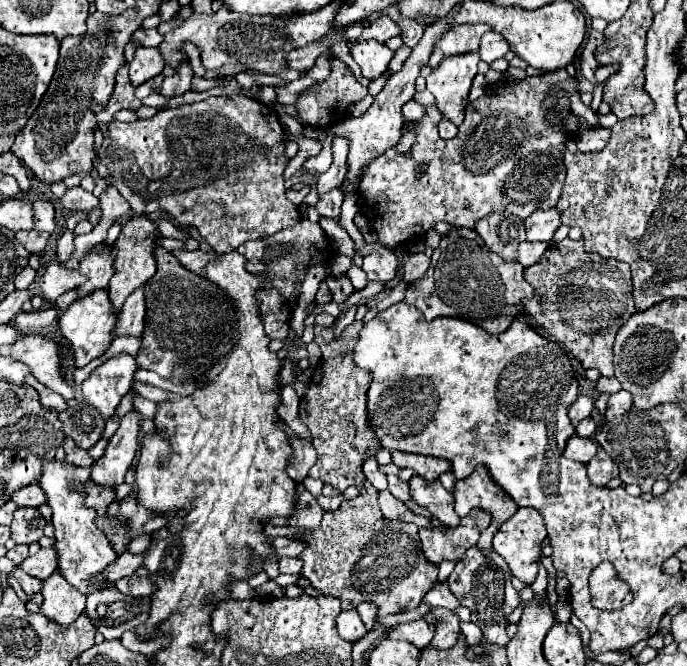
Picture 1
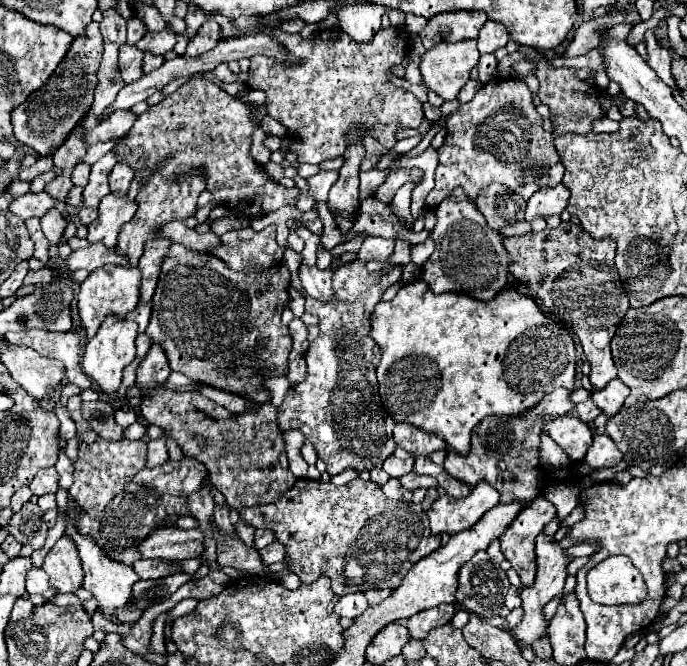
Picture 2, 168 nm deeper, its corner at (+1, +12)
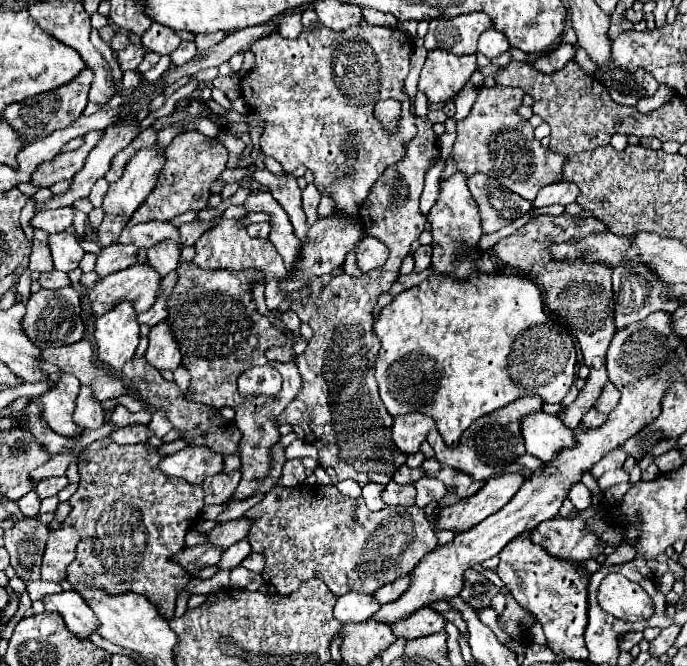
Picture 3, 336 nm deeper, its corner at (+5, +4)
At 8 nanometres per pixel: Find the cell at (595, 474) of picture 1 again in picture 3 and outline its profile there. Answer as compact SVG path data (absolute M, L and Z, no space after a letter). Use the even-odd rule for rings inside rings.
M614 448L614 452L608 452L598 464L594 464L594 468L592 468L592 476L598 480L604 472L622 468L624 462L626 462L626 458L628 458L628 452L626 452L624 448Z

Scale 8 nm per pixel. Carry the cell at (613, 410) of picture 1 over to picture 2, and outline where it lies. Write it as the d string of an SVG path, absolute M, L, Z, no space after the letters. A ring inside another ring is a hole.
M614 378L602 392L594 392L592 400L606 416L612 416L622 408L628 394L630 394L630 390L626 388L626 384L622 384L622 380L618 380L618 378Z

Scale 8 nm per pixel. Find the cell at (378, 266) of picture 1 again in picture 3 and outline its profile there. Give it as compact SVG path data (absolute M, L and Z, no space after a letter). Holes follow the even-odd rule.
M366 236L360 246L358 246L358 266L362 268L362 272L370 272L378 266L382 266L388 258L388 248L372 236Z

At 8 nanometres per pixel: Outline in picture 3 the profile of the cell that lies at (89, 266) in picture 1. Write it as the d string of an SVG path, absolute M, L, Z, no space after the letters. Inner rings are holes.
M154 144L150 148L144 148L144 150L138 150L134 156L130 156L126 168L124 168L124 174L118 182L112 182L110 188L108 188L108 194L104 198L104 222L100 224L98 228L98 238L100 238L100 244L102 246L110 246L114 244L114 240L118 238L120 230L128 224L132 212L136 212L136 208L146 200L146 196L154 190L156 182L158 182L158 176L160 176L160 170L162 170L162 162L164 162L164 150Z

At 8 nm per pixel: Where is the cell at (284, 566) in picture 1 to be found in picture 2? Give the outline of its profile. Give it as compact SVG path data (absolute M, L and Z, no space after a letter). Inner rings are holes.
M276 540L276 542L272 542L270 546L266 546L266 548L258 550L258 552L260 552L260 556L262 556L262 560L264 560L266 564L282 562L282 560L286 558L286 548L284 548L284 544L280 544L278 540Z

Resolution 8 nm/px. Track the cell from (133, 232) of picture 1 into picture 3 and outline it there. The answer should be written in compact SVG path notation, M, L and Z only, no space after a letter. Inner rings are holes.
M198 130L178 134L166 148L166 160L158 176L156 188L132 214L128 224L150 222L150 220L172 220L174 216L184 214L188 210L204 210L212 194L210 186L226 170L226 160L228 160L228 148L214 142L214 138L208 138Z

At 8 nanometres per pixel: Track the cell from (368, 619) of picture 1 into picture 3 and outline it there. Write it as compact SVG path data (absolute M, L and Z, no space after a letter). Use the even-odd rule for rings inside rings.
M410 574L408 576L402 576L402 578L398 578L396 582L392 582L392 584L386 584L386 586L382 586L374 596L376 596L376 600L380 602L380 604L386 604L386 602L394 602L398 596L400 596L400 592L406 588L406 586L410 586Z

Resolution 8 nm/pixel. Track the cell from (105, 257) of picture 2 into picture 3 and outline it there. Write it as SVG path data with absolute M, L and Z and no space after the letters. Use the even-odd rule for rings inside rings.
M116 242L98 254L96 272L100 278L104 278L104 276L124 270L136 262L146 262L146 250L138 248L134 244L118 244Z

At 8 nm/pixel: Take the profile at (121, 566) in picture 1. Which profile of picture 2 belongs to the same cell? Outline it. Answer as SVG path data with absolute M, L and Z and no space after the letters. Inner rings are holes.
M156 528L146 540L140 540L138 552L140 558L168 558L168 560L184 560L196 558L204 550L202 532L198 528Z

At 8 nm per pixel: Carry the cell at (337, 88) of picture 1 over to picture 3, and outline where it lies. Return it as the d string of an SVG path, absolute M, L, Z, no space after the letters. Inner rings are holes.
M362 18L358 28L346 28L346 32L334 32L322 24L304 28L294 40L286 40L276 32L274 36L264 36L254 42L250 50L256 54L256 66L242 78L240 86L250 110L266 122L266 130L260 136L262 152L278 160L288 174L304 164L314 174L318 190L332 196L334 214L358 218L360 206L370 194L372 184L386 166L402 158L404 144L416 134L410 98L404 94L404 80L410 72L410 36L398 28L372 26ZM388 98L402 104L398 132L386 132L374 116L376 102Z

